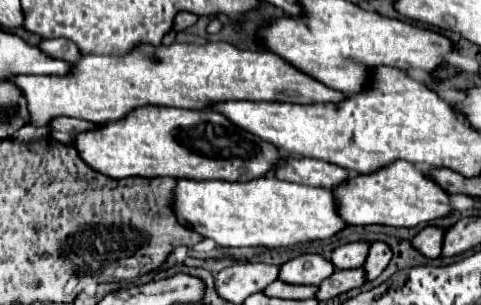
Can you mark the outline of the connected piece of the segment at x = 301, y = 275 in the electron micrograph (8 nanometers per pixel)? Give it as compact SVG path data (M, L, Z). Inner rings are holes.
M316 253L298 255L280 267L278 279L296 285L320 285L336 271L334 263Z

